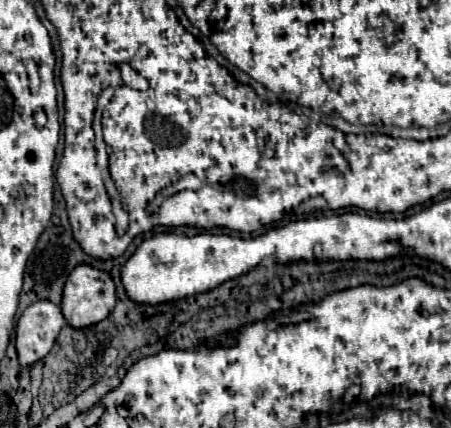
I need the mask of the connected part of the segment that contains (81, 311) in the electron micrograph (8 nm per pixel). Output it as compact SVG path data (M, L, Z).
M77 265L65 283L61 311L69 325L87 327L87 325L103 321L109 315L109 311L115 307L115 301L117 301L115 299L115 283L107 271L95 269L91 265Z

